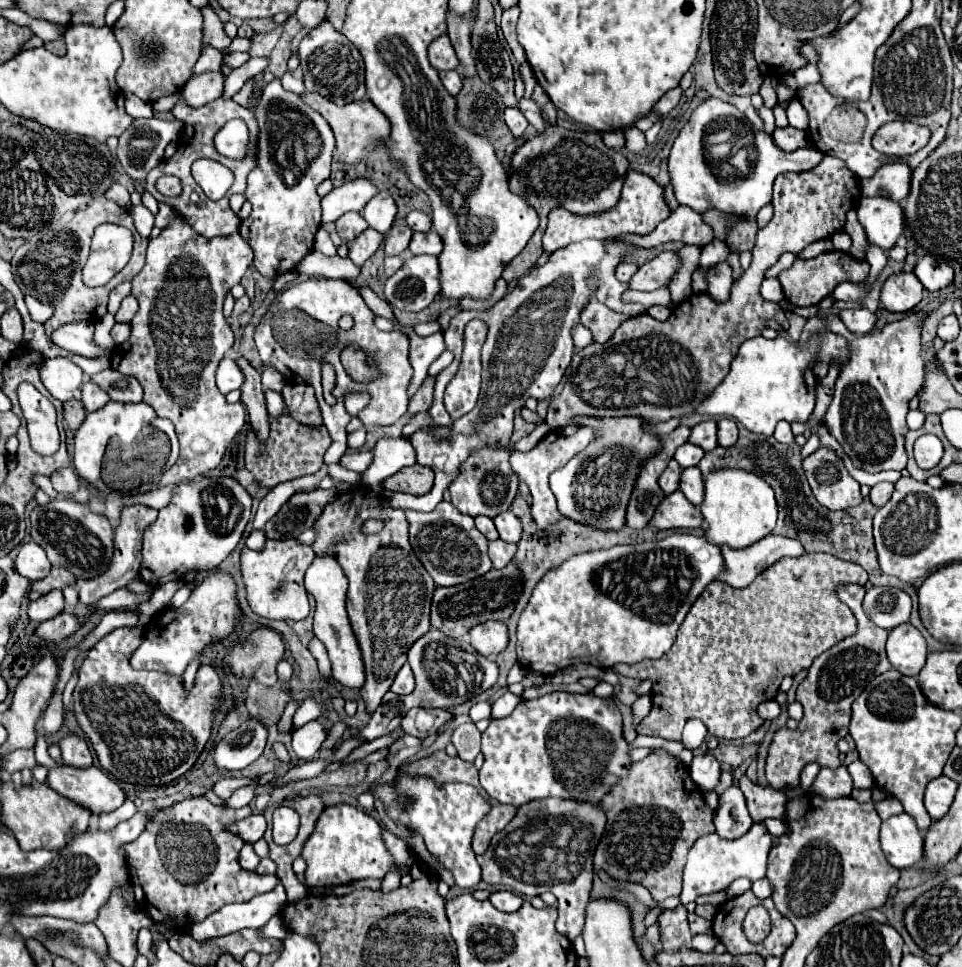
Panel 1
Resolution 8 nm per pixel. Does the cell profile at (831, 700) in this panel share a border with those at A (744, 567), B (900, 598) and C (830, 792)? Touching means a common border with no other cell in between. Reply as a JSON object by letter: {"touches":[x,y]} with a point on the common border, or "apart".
{"A":"apart","B":{"touches":[868,616]},"C":{"touches":[832,768]}}

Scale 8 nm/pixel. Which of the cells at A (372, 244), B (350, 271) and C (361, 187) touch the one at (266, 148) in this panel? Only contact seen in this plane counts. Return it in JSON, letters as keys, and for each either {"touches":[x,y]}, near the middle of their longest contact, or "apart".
{"A":"apart","B":{"touches":[302,259]},"C":{"touches":[321,210]}}

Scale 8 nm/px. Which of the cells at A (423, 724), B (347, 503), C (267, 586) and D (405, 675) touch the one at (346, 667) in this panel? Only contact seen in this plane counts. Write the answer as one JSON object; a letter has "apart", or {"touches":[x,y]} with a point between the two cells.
{"A":"apart","B":{"touches":[347,613]},"C":{"touches":[304,576]},"D":"apart"}

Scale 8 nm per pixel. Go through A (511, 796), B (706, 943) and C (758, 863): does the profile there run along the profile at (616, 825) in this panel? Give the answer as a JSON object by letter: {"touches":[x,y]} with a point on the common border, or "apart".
{"A":{"touches":[616,781]},"B":"apart","C":{"touches":[687,858]}}

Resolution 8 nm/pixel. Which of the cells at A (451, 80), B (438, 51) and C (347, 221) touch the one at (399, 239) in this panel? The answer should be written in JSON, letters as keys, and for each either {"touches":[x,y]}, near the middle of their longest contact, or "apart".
{"A":"apart","B":"apart","C":"apart"}

